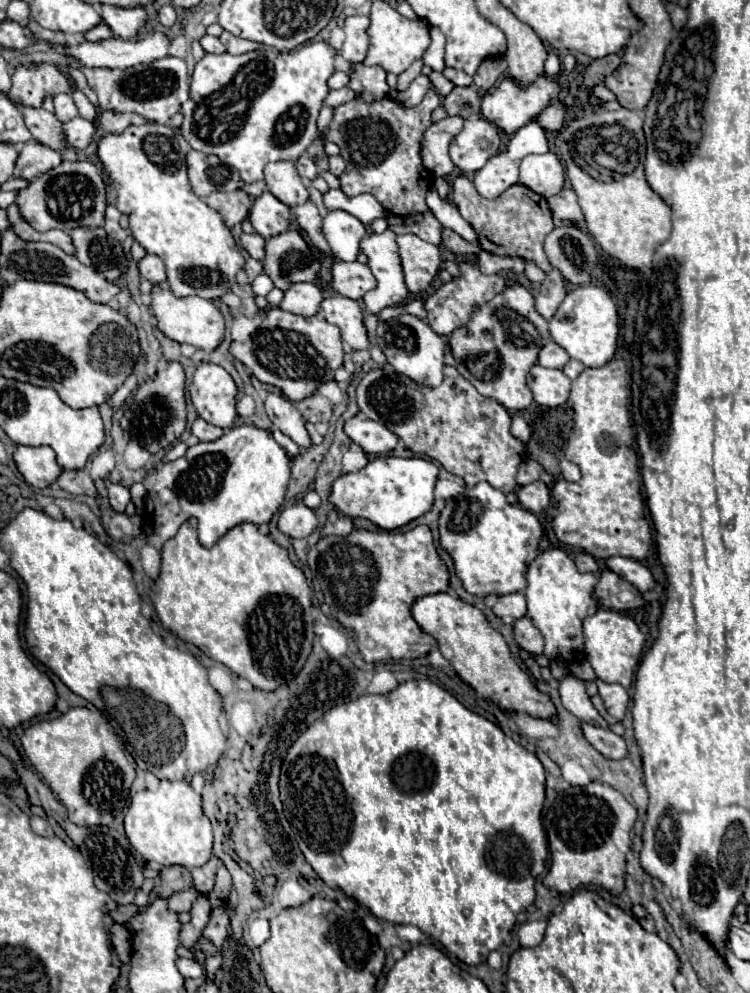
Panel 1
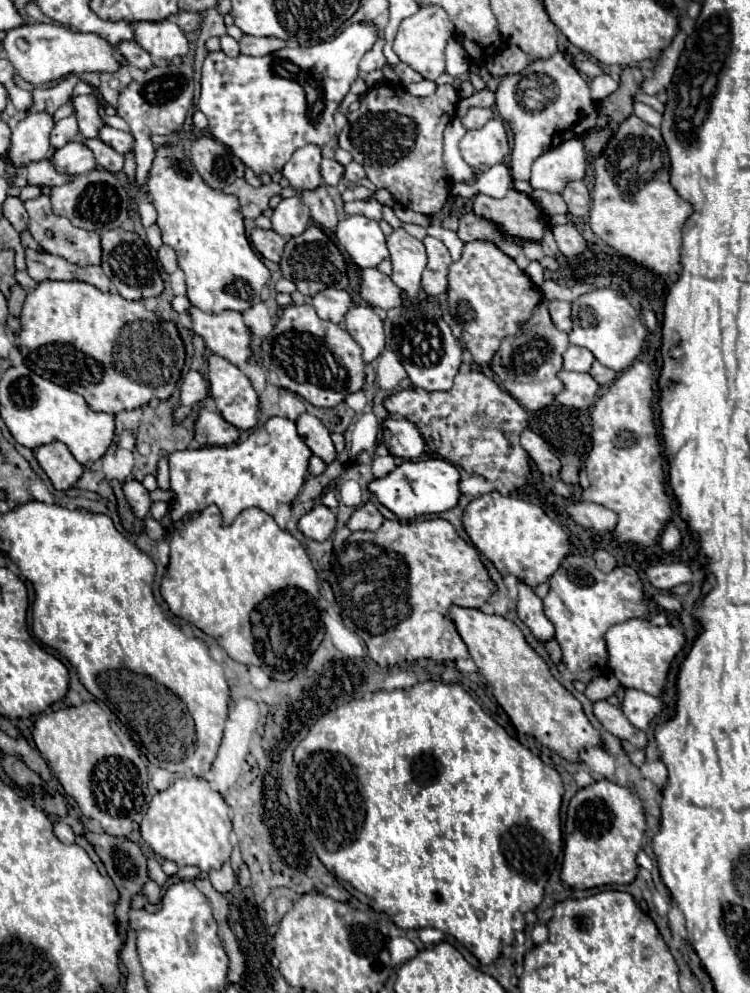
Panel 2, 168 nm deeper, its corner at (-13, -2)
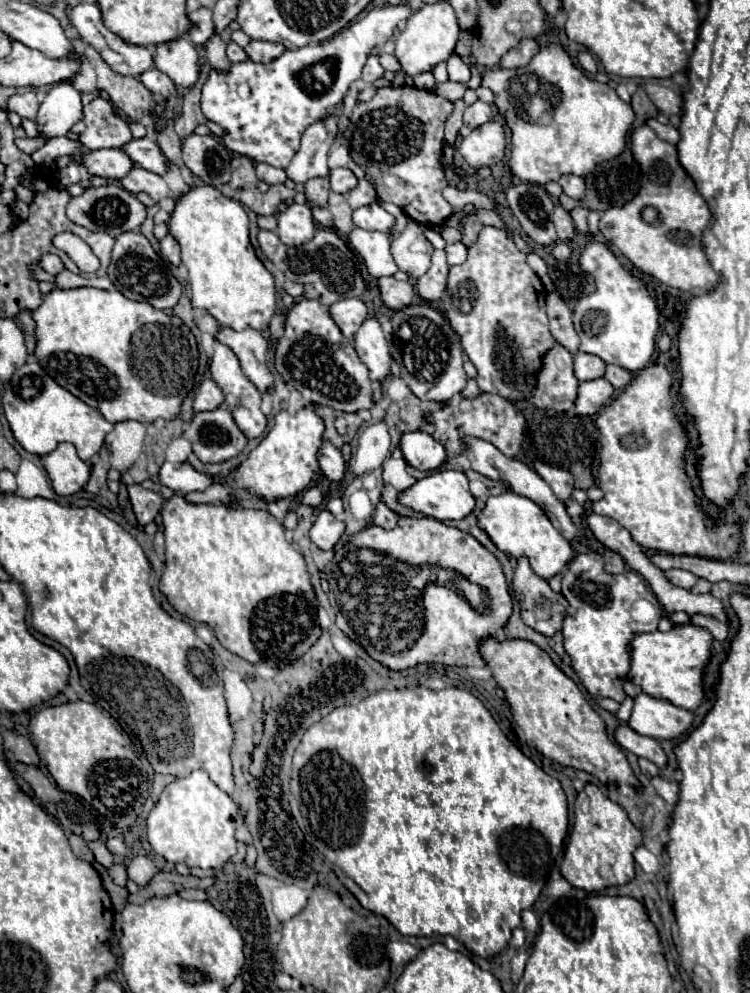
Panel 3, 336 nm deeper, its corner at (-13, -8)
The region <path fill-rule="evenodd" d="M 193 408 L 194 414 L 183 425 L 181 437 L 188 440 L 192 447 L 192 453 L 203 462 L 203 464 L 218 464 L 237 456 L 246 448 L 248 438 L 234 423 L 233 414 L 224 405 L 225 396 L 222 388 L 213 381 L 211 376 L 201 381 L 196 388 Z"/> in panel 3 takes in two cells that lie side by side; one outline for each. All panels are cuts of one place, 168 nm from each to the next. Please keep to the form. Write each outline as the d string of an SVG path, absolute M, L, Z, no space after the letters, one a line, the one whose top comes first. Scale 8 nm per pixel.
M211 376L203 379L195 392L195 400L192 404L194 413L210 412L224 405L225 396L223 395L222 388L213 381Z
M225 405L210 412L194 413L183 425L181 437L189 441L192 453L203 464L218 464L234 458L248 442Z

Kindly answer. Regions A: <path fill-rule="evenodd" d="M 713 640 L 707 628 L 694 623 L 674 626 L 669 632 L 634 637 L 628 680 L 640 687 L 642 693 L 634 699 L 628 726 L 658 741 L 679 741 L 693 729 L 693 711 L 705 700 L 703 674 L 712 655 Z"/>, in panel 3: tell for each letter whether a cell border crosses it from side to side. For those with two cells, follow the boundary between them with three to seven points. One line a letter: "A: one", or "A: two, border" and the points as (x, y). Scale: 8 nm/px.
A: two, border (642, 693), (668, 699), (672, 703), (681, 707), (687, 707), (692, 711)

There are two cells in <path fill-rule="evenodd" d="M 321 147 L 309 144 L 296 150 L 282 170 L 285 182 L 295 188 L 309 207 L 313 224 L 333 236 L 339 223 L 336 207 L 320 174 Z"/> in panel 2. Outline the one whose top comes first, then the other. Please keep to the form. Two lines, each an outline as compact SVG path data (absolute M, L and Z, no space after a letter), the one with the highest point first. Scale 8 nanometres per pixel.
M318 145L303 146L291 155L280 170L285 182L291 188L295 188L298 195L305 191L317 190L317 187L324 185L320 174L321 151L321 147Z
M326 185L317 187L317 190L305 191L300 194L301 201L309 207L313 224L333 236L339 223L336 207Z

